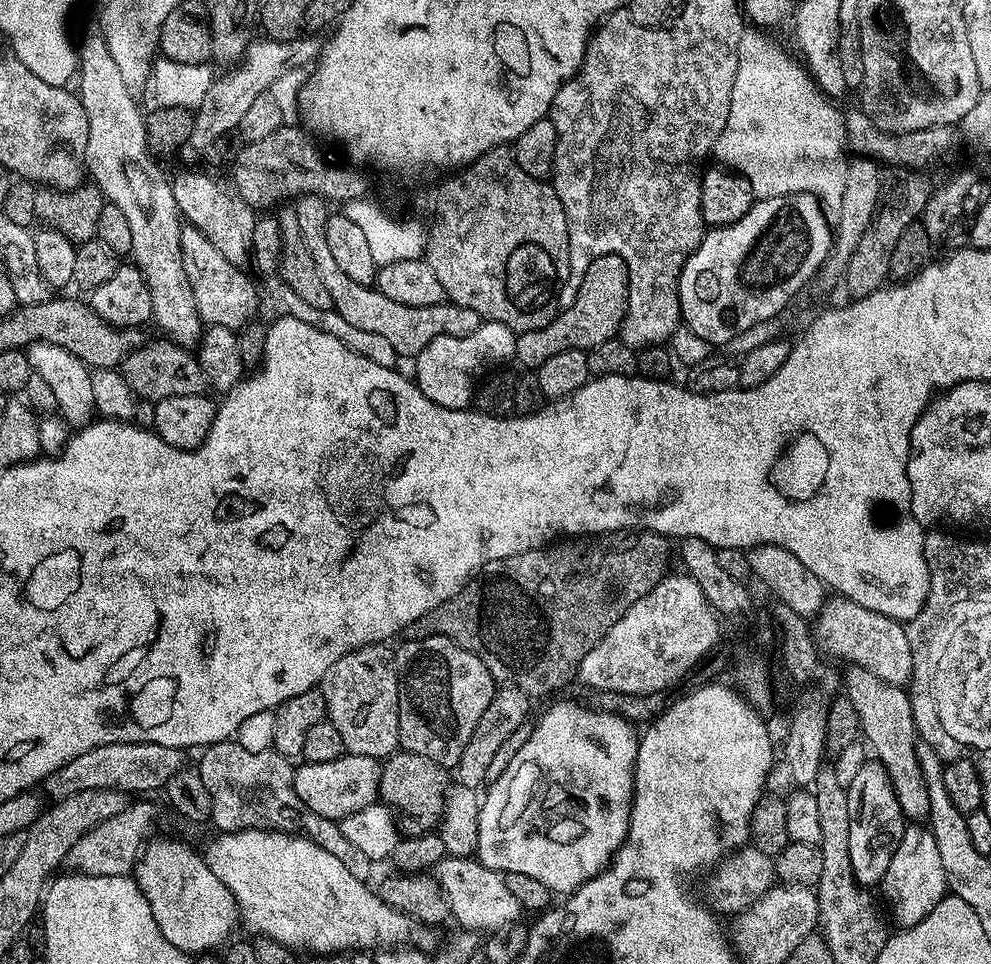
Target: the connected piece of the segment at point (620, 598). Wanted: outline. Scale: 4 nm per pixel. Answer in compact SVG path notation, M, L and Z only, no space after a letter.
M632 530L627 534L604 534L599 538L576 538L571 542L556 542L551 546L526 550L522 554L514 554L510 558L491 561L488 567L483 569L479 575L469 580L468 585L457 596L450 598L442 606L422 614L422 618L407 624L402 633L403 639L421 640L431 636L445 636L453 640L458 646L470 650L470 654L482 658L482 666L486 666L486 670L490 670L492 677L501 685L520 688L530 698L548 696L551 692L556 692L559 688L567 686L568 679L571 676L573 679L579 673L582 658L586 658L586 654L590 654L592 647L603 638L610 626L614 626L622 614L626 610L630 610L630 606L634 606L634 602L638 602L638 598L642 598L659 580L664 579L669 571L668 544L670 544L669 537L659 536L657 532Z

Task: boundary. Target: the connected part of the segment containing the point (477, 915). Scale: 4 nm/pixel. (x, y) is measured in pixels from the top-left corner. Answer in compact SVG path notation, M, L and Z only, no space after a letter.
M449 856L439 860L434 867L434 879L446 902L451 919L457 920L464 930L495 930L505 928L510 922L521 919L522 909L518 898L506 890L506 882L501 873L490 870L479 859L472 856Z

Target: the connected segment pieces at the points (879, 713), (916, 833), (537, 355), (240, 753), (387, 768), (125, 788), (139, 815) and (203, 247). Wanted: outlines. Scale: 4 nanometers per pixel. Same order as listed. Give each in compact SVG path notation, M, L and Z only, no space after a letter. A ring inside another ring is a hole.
M849 663L844 672L843 695L854 702L858 710L860 731L867 747L880 759L884 772L888 775L887 783L898 798L898 806L905 817L912 822L924 822L928 819L929 798L926 784L922 778L916 758L918 733L912 720L912 697L904 688L895 688L875 674L870 674L862 666ZM868 739L868 740L867 740ZM872 747L872 748L871 748Z
M927 826L905 827L900 841L896 844L890 858L890 870L886 870L882 881L884 896L888 899L888 908L896 919L895 927L913 928L938 906L938 902L948 892L946 870L942 870L942 857L938 855L938 842Z
M614 254L594 258L590 266L586 266L586 274L582 278L578 298L574 298L574 306L557 311L545 328L517 335L515 363L520 363L521 369L535 370L542 366L542 362L554 358L554 354L562 354L562 350L588 352L602 346L602 342L617 339L627 305L628 271L622 258Z
M235 739L207 745L200 754L198 771L206 790L210 790L211 823L217 824L221 833L275 830L292 834L299 830L309 840L322 846L322 850L334 854L334 858L338 858L338 862L342 862L342 866L346 866L354 878L371 881L374 862L347 840L337 821L314 814L304 805L302 798L294 794L294 768L288 765L291 764L289 757L279 756L275 750L250 754L250 750L238 746Z
M397 750L383 761L380 770L379 799L398 817L398 828L404 836L420 836L439 825L444 794L449 787L450 776L446 769L430 762L430 758L422 758L422 754Z
M107 744L94 750L86 750L86 754L78 754L74 762L66 762L62 770L54 770L45 778L42 791L52 796L53 801L70 798L70 794L78 794L84 790L118 791L129 794L152 794L163 789L185 767L185 753L179 748L158 746L157 744Z
M151 799L137 800L140 800L137 804L136 801L129 803L122 814L114 814L114 818L106 818L106 822L94 826L94 830L82 834L70 850L67 867L85 876L128 876L135 869L142 849L149 843L148 835L156 824L156 808L148 801Z
M185 223L181 227L180 245L182 266L186 266L186 278L190 282L190 290L194 292L200 319L205 325L217 324L239 330L257 315L256 288L252 285L251 278L244 273L243 267L226 262L214 242L210 242L210 238L206 238L206 234L202 234L202 230L192 224Z

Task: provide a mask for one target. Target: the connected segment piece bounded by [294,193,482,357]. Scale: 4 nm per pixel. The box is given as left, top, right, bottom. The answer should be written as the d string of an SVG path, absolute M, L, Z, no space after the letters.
M306 193L295 197L294 207L298 218L298 230L302 234L302 242L306 242L306 250L310 250L310 258L314 258L314 266L318 266L318 274L322 274L322 282L326 282L326 290L330 290L332 306L337 314L346 318L350 326L358 326L358 330L371 330L390 341L397 356L417 356L434 338L439 336L465 336L474 334L482 323L474 310L466 310L466 306L458 306L445 302L438 306L402 306L402 302L393 302L386 294L377 292L375 287L354 282L354 278L346 278L342 270L338 270L338 262L330 255L330 245L326 243L326 222L330 215L329 201L318 194Z

